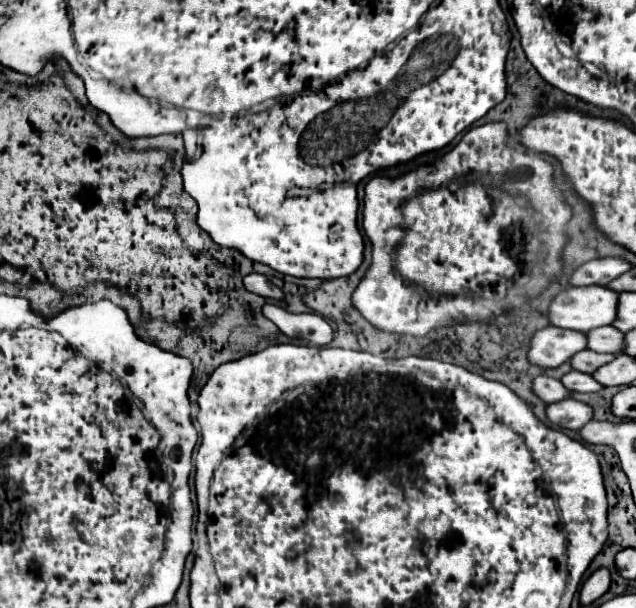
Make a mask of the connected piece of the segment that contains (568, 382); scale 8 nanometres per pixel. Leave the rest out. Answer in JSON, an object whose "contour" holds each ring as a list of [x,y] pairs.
{"contour":[[[574,370],[564,374],[560,378],[560,382],[572,392],[598,392],[598,390],[602,390],[602,386],[594,378],[590,378],[590,374],[580,374]]]}

